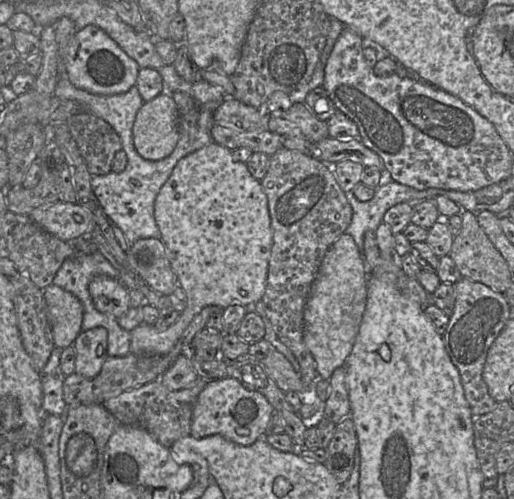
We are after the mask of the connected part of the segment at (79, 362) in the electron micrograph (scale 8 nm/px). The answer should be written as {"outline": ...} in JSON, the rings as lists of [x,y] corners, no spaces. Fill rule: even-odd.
{"outline":[[[96,327],[82,331],[74,342],[76,350],[75,373],[86,378],[96,377],[108,358],[108,331]]]}

